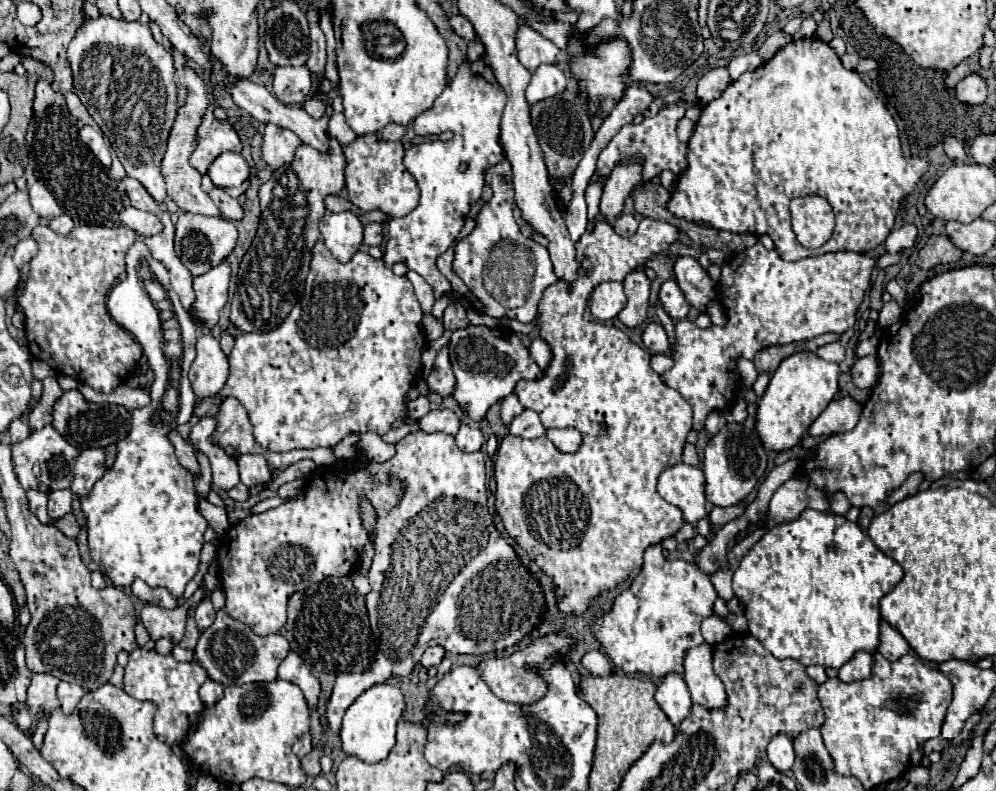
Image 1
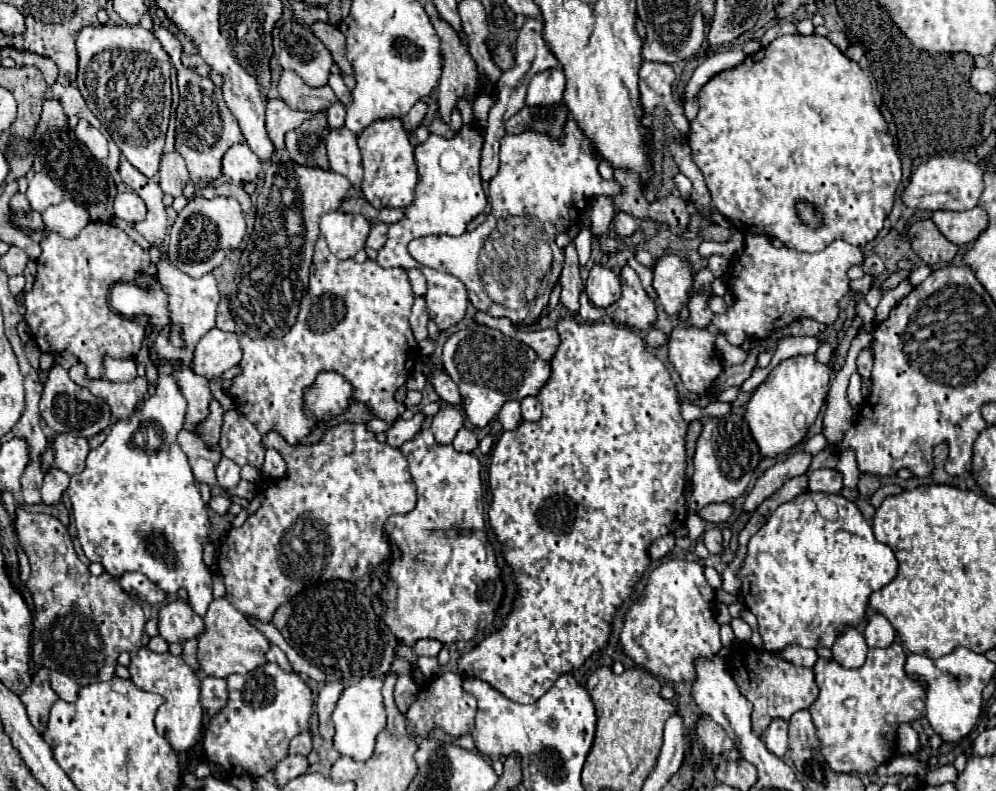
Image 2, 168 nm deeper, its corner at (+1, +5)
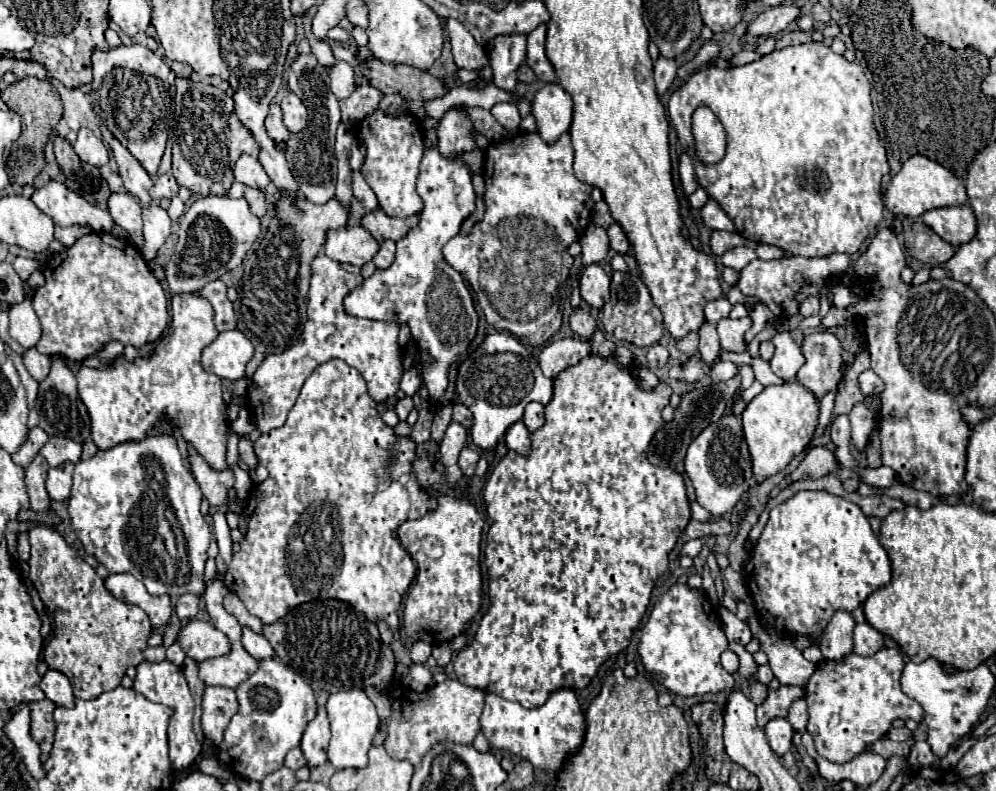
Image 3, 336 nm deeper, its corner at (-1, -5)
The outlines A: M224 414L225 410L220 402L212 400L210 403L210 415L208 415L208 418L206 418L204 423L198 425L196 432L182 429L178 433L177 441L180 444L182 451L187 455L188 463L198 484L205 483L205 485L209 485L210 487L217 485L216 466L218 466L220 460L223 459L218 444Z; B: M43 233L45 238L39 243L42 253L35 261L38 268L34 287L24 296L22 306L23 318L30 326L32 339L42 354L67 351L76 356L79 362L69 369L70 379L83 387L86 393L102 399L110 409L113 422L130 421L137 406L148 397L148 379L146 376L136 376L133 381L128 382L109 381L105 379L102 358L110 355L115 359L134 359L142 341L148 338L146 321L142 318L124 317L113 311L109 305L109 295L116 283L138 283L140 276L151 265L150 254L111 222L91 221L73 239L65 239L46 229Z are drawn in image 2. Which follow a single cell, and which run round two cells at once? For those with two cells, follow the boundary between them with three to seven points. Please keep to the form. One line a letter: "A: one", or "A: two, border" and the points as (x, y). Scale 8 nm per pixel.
A: two, border (195, 432), (211, 446), (217, 446)
B: two, border (79, 362), (85, 367), (89, 376), (104, 376)

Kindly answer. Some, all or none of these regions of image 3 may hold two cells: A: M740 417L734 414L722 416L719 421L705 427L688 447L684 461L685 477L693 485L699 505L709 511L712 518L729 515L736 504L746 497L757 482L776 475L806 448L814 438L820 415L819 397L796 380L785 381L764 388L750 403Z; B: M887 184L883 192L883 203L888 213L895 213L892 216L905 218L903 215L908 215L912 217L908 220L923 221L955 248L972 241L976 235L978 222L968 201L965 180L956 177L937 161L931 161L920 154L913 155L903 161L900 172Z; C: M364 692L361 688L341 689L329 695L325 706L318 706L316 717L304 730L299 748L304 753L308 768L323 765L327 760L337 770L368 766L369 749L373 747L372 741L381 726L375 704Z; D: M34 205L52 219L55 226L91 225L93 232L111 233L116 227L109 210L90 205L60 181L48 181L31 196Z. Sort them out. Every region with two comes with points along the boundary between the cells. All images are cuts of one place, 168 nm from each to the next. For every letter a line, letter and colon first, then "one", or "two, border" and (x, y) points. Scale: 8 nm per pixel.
A: two, border (740, 417), (742, 432), (749, 450), (751, 468), (756, 482)
B: two, border (968, 204), (932, 208), (927, 210), (920, 219)
C: two, border (325, 706), (330, 729), (326, 752), (327, 759)
D: one

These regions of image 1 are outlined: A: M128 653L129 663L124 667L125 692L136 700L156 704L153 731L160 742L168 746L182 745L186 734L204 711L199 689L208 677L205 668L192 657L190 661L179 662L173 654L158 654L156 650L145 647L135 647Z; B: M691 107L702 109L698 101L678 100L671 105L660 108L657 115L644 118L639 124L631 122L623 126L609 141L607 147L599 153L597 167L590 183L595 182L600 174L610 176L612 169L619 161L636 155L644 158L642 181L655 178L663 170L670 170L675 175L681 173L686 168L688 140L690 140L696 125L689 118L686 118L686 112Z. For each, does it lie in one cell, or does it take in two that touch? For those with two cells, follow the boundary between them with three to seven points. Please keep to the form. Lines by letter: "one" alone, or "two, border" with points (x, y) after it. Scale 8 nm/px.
A: one
B: two, border (685, 117), (676, 125), (676, 136), (681, 141), (687, 143)

